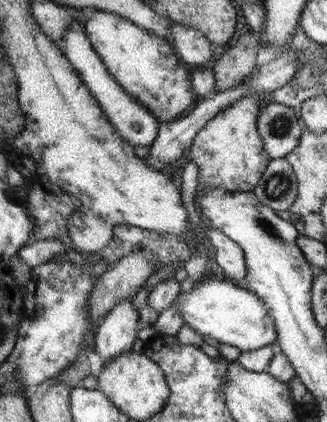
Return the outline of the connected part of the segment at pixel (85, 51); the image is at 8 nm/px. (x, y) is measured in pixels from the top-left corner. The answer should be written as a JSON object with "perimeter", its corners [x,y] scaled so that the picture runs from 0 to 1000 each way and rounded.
{"perimeter":[[[235,50],[208,59],[208,73],[196,81],[190,104],[196,130],[211,140],[220,159],[239,171],[287,232],[300,237],[306,254],[333,277],[333,289],[364,310],[364,318],[407,346],[456,348],[477,329],[489,289],[440,251],[394,227],[333,175],[309,135],[284,118],[254,64]]]}

